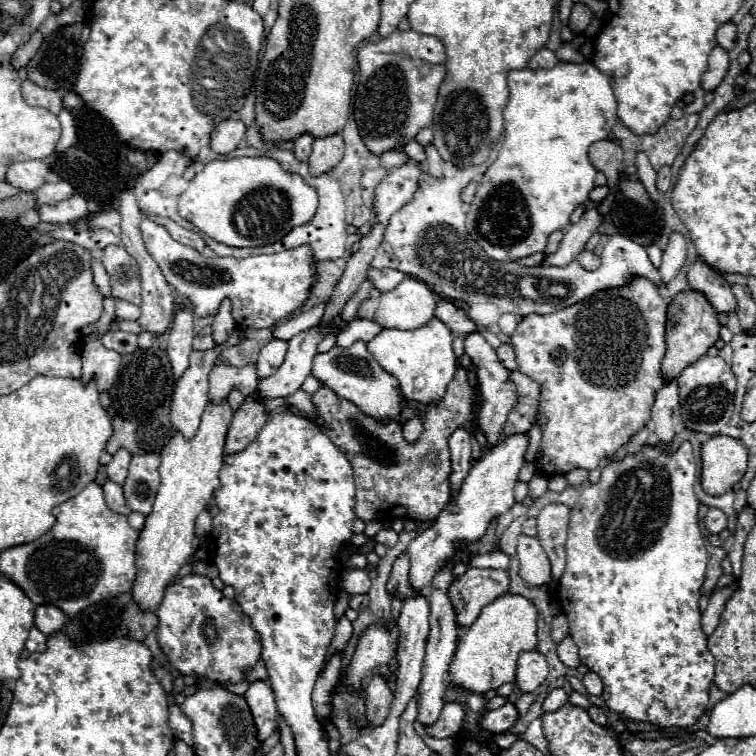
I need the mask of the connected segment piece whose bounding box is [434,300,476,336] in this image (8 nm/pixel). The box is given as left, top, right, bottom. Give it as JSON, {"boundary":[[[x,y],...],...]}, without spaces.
{"boundary":[[[438,300],[434,316],[440,318],[458,336],[466,336],[466,334],[476,332],[476,324],[468,318],[468,314],[464,310],[460,310],[460,308],[456,308],[452,302]]]}

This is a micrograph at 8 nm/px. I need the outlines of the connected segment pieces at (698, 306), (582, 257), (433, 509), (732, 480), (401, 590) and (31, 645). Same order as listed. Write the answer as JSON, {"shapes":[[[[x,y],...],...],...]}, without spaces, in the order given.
{"shapes":[[[[686,290],[672,298],[668,306],[668,322],[666,322],[666,354],[662,360],[662,376],[664,382],[678,378],[678,374],[688,366],[694,364],[700,356],[706,354],[706,350],[718,340],[718,318],[714,308],[708,304],[704,294]]],[[[582,252],[578,254],[578,262],[586,268],[586,270],[596,270],[600,266],[600,258],[594,252]]],[[[458,368],[452,382],[446,388],[446,396],[440,404],[428,404],[424,414],[424,430],[416,442],[404,442],[402,438],[402,426],[406,420],[414,416],[414,402],[406,400],[402,402],[400,422],[390,420],[387,424],[370,418],[368,414],[362,414],[356,404],[350,400],[338,398],[328,386],[320,386],[312,394],[312,404],[318,412],[318,418],[324,422],[318,426],[348,458],[352,470],[354,470],[354,482],[356,482],[356,516],[364,522],[378,520],[382,524],[398,520],[398,518],[412,518],[412,520],[434,520],[444,504],[450,500],[450,484],[448,476],[452,474],[450,466],[450,452],[448,452],[448,436],[460,424],[464,422],[464,428],[468,432],[472,426],[476,426],[476,438],[484,452],[488,452],[488,440],[484,432],[478,428],[478,416],[474,414],[474,408],[482,404],[480,388],[470,386],[468,382],[468,370]]],[[[712,436],[702,444],[702,488],[710,496],[720,496],[734,488],[746,472],[748,450],[730,436]]],[[[402,554],[396,558],[394,566],[392,566],[392,572],[390,572],[390,578],[388,578],[388,594],[392,598],[400,598],[400,600],[406,600],[408,596],[420,596],[420,592],[416,592],[410,584],[408,584],[408,568],[410,568],[410,562],[408,562],[408,554]]],[[[34,626],[26,640],[26,650],[28,652],[44,652],[44,648],[46,648],[46,636]]]]}

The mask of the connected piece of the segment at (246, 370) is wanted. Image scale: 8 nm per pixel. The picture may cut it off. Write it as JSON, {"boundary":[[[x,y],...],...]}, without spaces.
{"boundary":[[[214,364],[210,372],[210,402],[220,404],[228,398],[230,390],[240,390],[244,396],[252,396],[258,384],[256,376],[256,366],[248,364],[242,368],[236,366],[224,366],[224,364]]]}

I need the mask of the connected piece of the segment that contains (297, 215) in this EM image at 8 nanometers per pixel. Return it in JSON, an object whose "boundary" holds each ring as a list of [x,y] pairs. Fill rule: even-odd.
{"boundary":[[[204,147],[204,151],[196,155],[200,158],[196,166],[196,174],[191,180],[182,176],[170,176],[160,188],[150,188],[160,192],[162,196],[174,196],[178,214],[190,222],[194,232],[203,236],[210,236],[222,244],[228,246],[266,246],[282,236],[286,236],[292,228],[302,226],[312,220],[316,206],[318,206],[318,194],[314,188],[310,188],[298,174],[290,174],[282,170],[282,166],[272,158],[228,158],[217,156],[210,148]]]}

